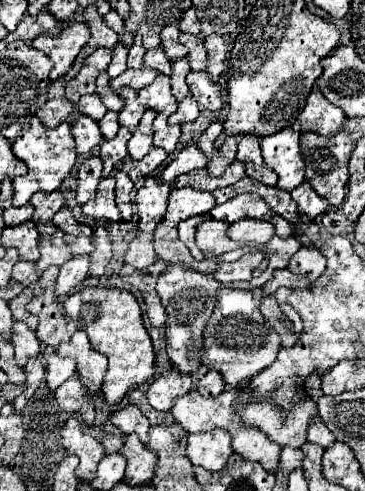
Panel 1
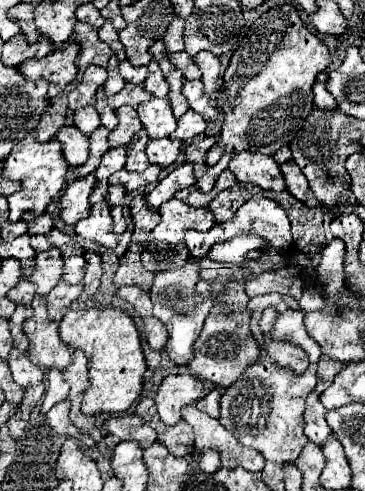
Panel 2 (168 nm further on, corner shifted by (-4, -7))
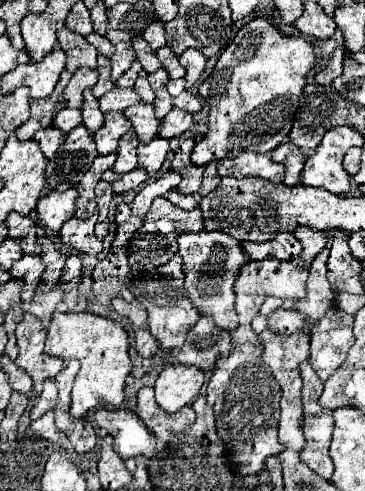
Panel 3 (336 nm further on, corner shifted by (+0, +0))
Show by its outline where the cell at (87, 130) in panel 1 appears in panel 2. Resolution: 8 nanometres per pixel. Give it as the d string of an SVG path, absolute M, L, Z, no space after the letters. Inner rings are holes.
M63 126L57 134L55 140L59 140L63 144L63 154L65 160L71 166L79 166L87 162L87 136L77 128L77 126Z

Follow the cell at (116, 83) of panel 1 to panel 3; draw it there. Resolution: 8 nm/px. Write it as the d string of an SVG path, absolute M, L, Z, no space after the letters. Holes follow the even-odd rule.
M113 87L99 99L99 109L103 113L113 113L113 111L125 111L135 103L139 103L139 95L135 93L135 89Z

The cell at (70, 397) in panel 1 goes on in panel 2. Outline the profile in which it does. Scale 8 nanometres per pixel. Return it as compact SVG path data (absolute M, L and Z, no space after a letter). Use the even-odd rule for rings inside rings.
M67 400L57 402L57 404L49 410L49 414L47 414L49 426L55 428L55 432L59 432L59 434L73 436L73 438L81 440L85 446L93 446L95 442L91 440L91 436L87 436L85 432L79 432L79 428L75 428L75 424L71 424L71 420L69 420L69 406L71 406L71 404L67 404Z

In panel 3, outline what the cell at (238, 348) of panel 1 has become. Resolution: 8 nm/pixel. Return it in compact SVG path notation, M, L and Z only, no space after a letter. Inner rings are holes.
M199 317L191 331L187 331L187 339L181 349L173 349L173 357L179 363L195 365L201 371L209 371L215 365L219 355L227 355L231 351L231 335L229 331L219 329L211 317Z

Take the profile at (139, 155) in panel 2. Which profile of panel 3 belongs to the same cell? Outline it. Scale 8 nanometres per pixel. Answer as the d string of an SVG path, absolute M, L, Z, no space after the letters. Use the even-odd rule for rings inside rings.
M133 131L121 137L119 147L117 147L117 161L113 165L115 173L123 175L123 173L129 173L137 167L137 145L139 145L139 141Z

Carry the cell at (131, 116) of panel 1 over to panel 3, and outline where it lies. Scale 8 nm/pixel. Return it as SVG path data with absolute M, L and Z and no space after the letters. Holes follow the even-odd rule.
M119 111L107 113L103 127L93 135L93 139L97 143L97 153L99 155L115 153L121 135L125 135L129 131L131 131L131 125L127 125L127 119L123 113L119 113Z

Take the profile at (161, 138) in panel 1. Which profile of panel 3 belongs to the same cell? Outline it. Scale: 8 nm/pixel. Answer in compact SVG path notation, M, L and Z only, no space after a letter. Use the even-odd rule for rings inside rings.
M155 137L147 145L139 145L137 147L137 159L139 159L137 167L145 169L147 175L153 177L161 169L167 151L169 151L169 141L167 139L161 139L161 137Z

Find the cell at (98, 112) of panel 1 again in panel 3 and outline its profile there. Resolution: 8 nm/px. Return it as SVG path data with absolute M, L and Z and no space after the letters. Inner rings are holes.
M65 107L65 109L61 109L55 117L53 117L53 127L55 129L59 129L59 131L63 131L63 133L69 133L71 129L75 129L77 125L81 123L81 111L79 109L69 109L69 107Z

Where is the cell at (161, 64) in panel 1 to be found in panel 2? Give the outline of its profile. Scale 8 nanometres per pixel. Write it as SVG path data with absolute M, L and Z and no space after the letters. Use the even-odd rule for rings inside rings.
M153 60L153 62L147 64L147 68L149 68L149 74L147 74L145 82L143 82L145 88L147 88L153 96L167 96L167 94L169 94L169 84L167 84L165 74L161 72L159 64L155 64L155 60Z

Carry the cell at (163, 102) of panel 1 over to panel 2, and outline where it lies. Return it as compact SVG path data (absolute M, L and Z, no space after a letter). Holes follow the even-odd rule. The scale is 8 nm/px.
M151 98L137 106L137 114L149 132L149 138L169 136L177 128L177 118L173 116L169 98Z

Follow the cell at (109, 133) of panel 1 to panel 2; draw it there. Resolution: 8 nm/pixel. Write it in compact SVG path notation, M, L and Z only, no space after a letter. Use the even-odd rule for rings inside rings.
M99 126L99 128L89 136L89 140L91 140L91 152L89 152L89 160L87 160L83 166L79 166L79 168L77 168L77 176L79 176L79 178L83 178L83 176L87 176L87 174L95 172L95 168L99 166L101 156L111 148L111 146L107 144L109 134L111 134L111 130L109 130L109 128Z

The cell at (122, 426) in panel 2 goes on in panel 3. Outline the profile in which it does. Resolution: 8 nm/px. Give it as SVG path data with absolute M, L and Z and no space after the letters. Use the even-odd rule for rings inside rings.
M99 409L95 413L95 421L113 437L113 449L123 461L137 455L155 453L157 439L147 431L135 413L123 409Z

